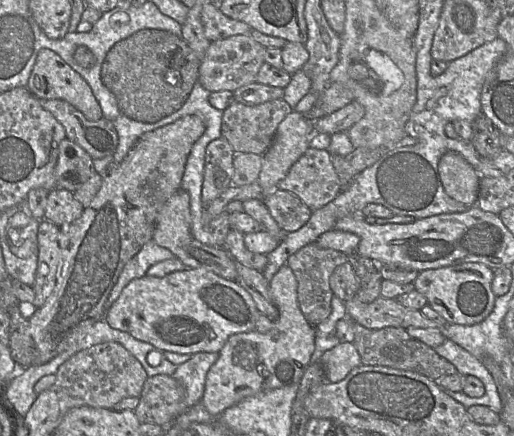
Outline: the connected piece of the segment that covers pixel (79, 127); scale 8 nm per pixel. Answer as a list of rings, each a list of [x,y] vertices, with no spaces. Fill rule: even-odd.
[[[39,99],[39,102],[64,127],[66,137],[83,148],[92,159],[99,159],[114,154],[118,146],[118,135],[113,121],[104,117],[98,121],[90,121],[74,106],[61,99]]]

